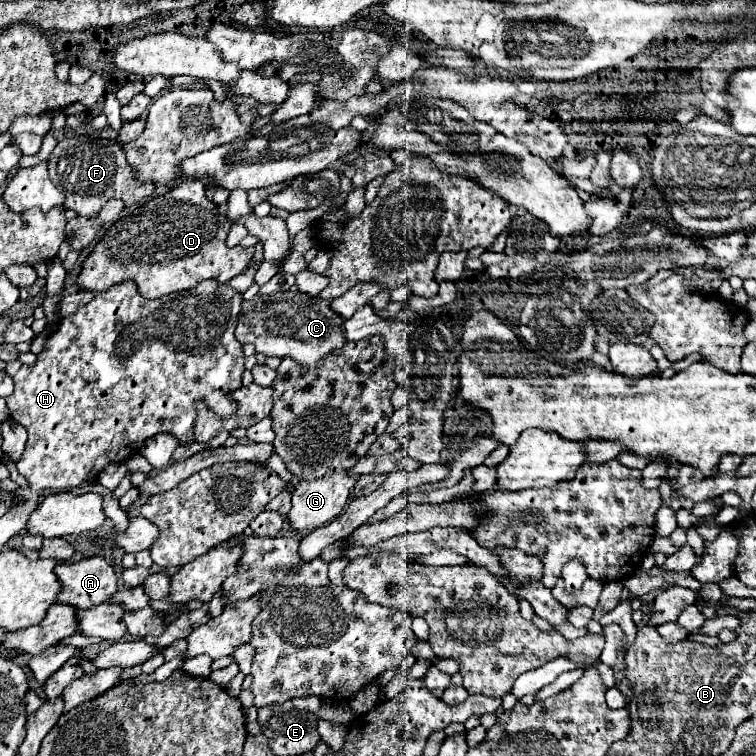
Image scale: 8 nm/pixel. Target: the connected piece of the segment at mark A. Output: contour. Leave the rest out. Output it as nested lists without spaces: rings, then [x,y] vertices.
[[[83,557],[79,563],[57,563],[55,575],[61,583],[57,603],[89,609],[105,603],[117,591],[117,575],[103,557]]]

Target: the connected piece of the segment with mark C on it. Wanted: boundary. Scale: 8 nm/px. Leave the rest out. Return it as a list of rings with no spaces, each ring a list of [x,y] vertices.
[[[297,289],[277,291],[271,295],[257,293],[253,299],[241,303],[235,339],[245,345],[251,343],[257,353],[265,357],[291,357],[297,363],[311,367],[323,359],[327,353],[343,347],[343,319],[335,311],[331,311],[329,301],[321,297],[311,297]]]

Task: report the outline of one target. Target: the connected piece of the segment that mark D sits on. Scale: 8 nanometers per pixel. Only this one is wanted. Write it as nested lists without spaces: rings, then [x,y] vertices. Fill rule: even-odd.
[[[185,181],[113,223],[83,261],[77,285],[85,291],[101,293],[111,285],[133,281],[143,297],[159,299],[175,291],[191,289],[205,279],[229,283],[247,269],[253,259],[253,247],[229,249],[225,237],[231,223],[227,221],[225,229],[225,221],[215,203],[207,199],[203,185]]]

